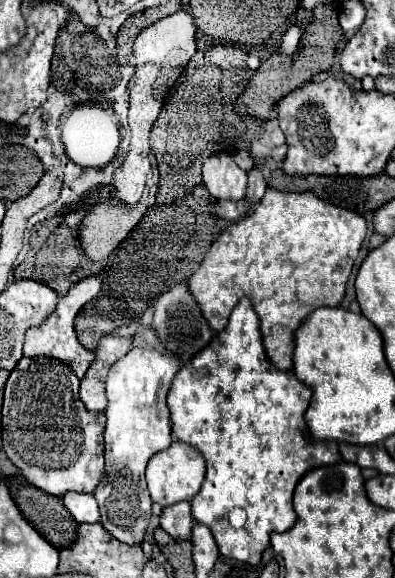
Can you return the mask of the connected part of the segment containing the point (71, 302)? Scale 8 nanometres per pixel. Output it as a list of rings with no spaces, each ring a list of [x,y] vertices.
[[[90,275],[90,277],[82,279],[82,281],[78,281],[76,285],[72,285],[70,291],[58,301],[58,305],[56,305],[54,313],[50,313],[50,317],[46,317],[46,321],[44,321],[42,325],[38,325],[38,327],[26,331],[24,355],[28,355],[28,357],[46,355],[46,357],[60,359],[60,361],[68,363],[68,365],[74,369],[74,373],[82,379],[84,373],[86,373],[86,369],[88,369],[88,365],[90,365],[92,359],[94,359],[94,353],[88,351],[86,347],[82,347],[80,341],[76,339],[76,333],[74,333],[74,319],[76,319],[78,311],[80,311],[90,299],[94,299],[94,297],[98,295],[100,285],[102,285],[102,281],[100,281],[98,275]]]

